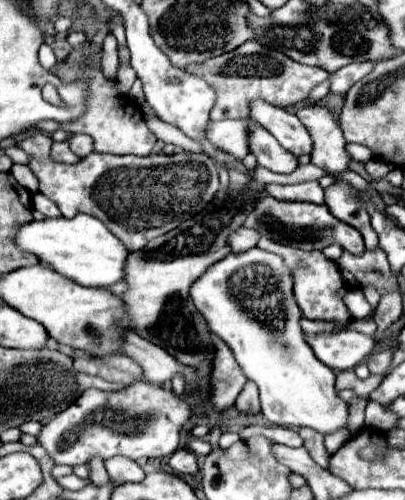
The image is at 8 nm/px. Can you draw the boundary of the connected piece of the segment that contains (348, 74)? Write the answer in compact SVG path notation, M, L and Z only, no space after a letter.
M366 61L366 63L350 63L342 69L338 69L336 73L330 75L330 93L340 93L340 95L346 95L348 89L360 81L362 77L366 77L372 69L374 69L376 61Z

